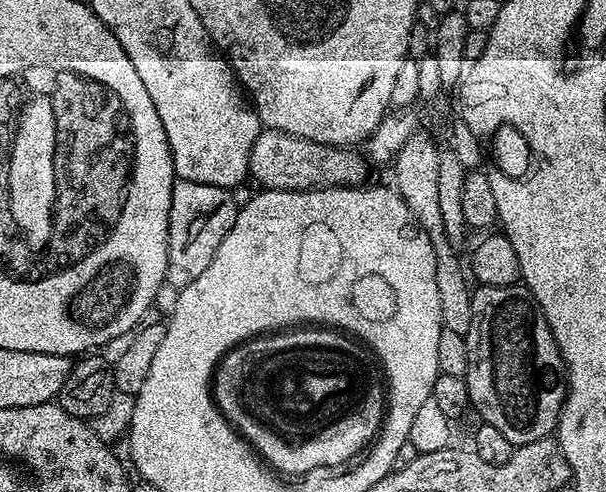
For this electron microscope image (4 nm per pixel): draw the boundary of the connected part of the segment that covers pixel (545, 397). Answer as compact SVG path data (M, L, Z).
M520 285L483 286L472 291L471 326L465 334L467 344L467 372L465 383L469 389L472 409L477 410L480 421L491 428L499 428L513 447L531 444L531 440L548 438L556 431L557 421L563 417L561 410L567 406L567 367L555 344L541 307L532 294Z

